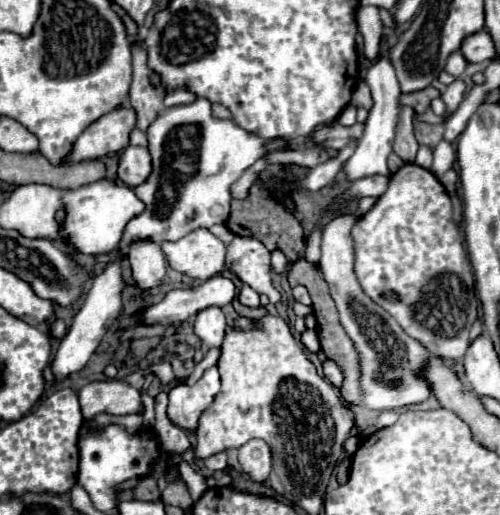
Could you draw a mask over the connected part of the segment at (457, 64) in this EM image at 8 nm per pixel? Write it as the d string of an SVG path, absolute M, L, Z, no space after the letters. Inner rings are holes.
M453 52L453 54L449 56L449 60L447 60L447 66L445 66L445 70L447 70L451 76L459 78L459 76L463 74L465 66L467 66L467 62L465 62L465 58L461 56L461 52Z

